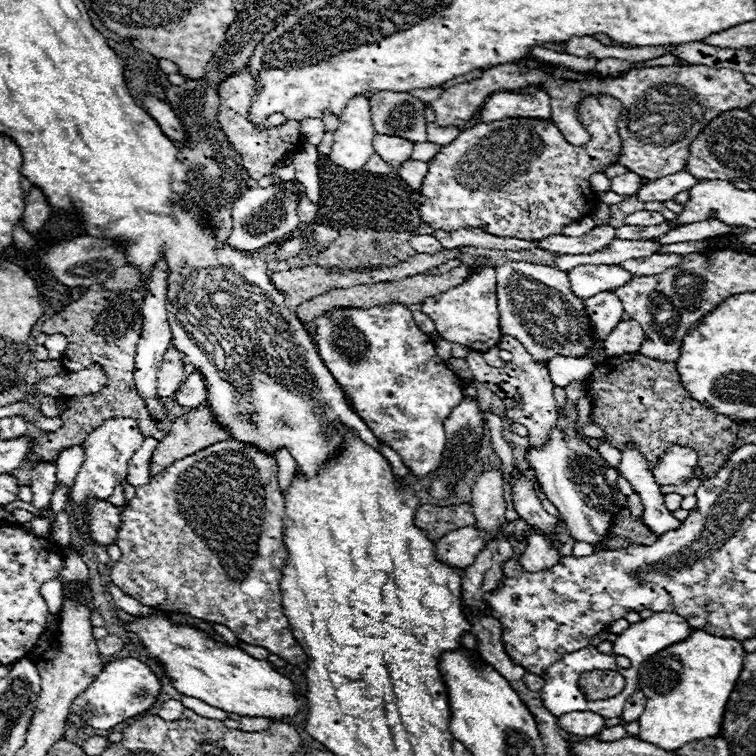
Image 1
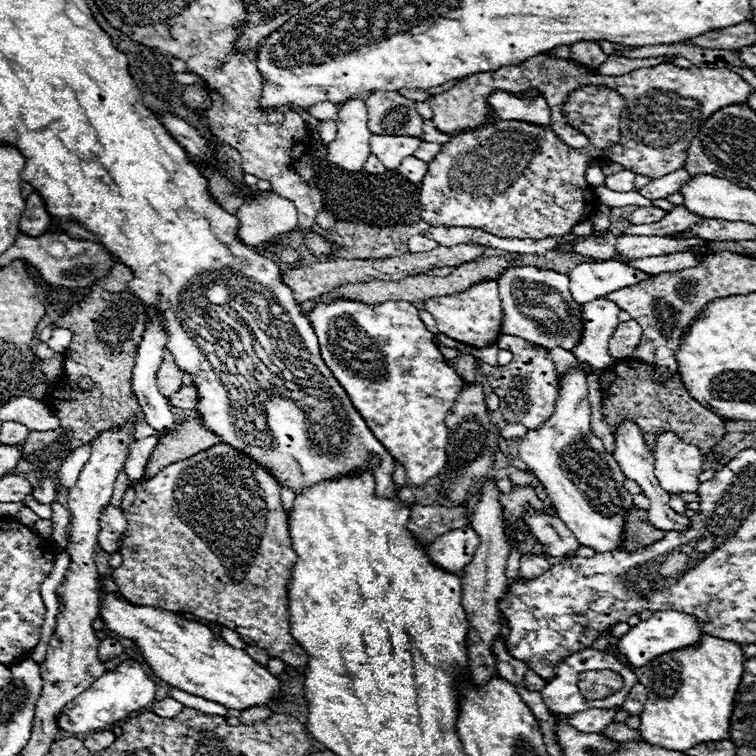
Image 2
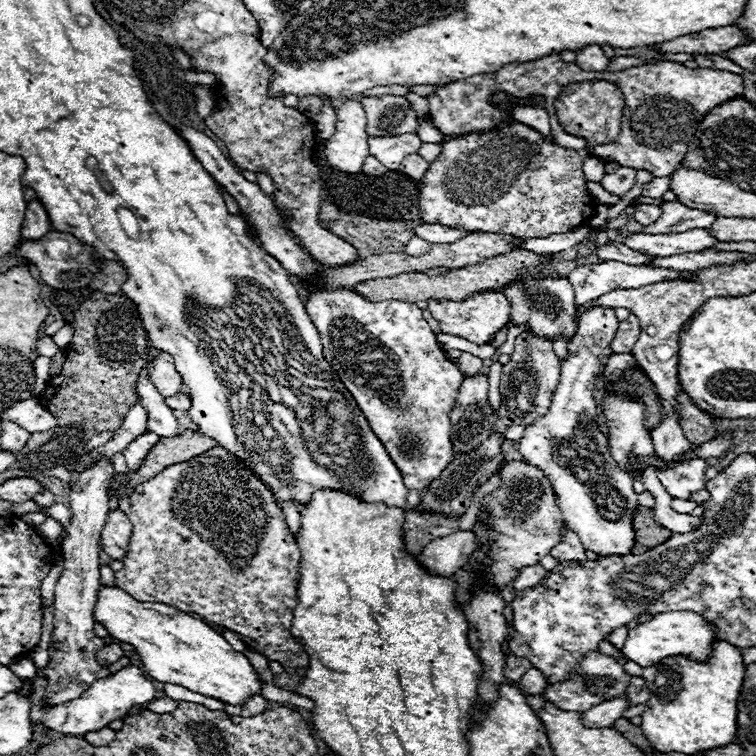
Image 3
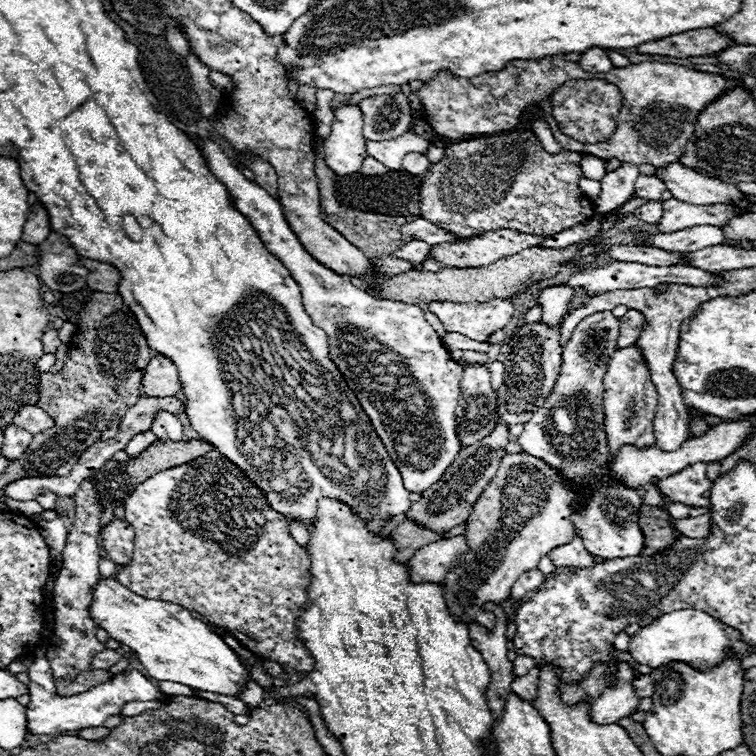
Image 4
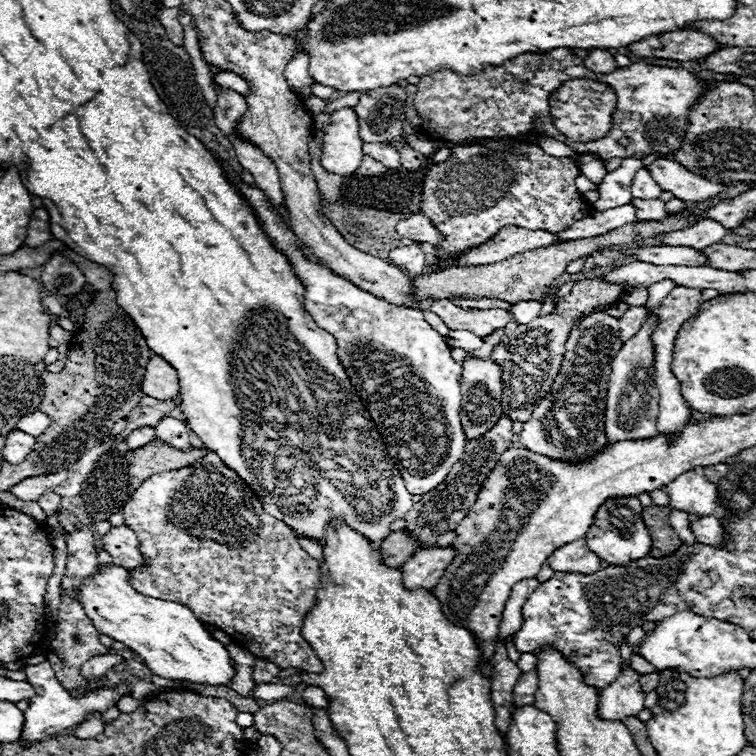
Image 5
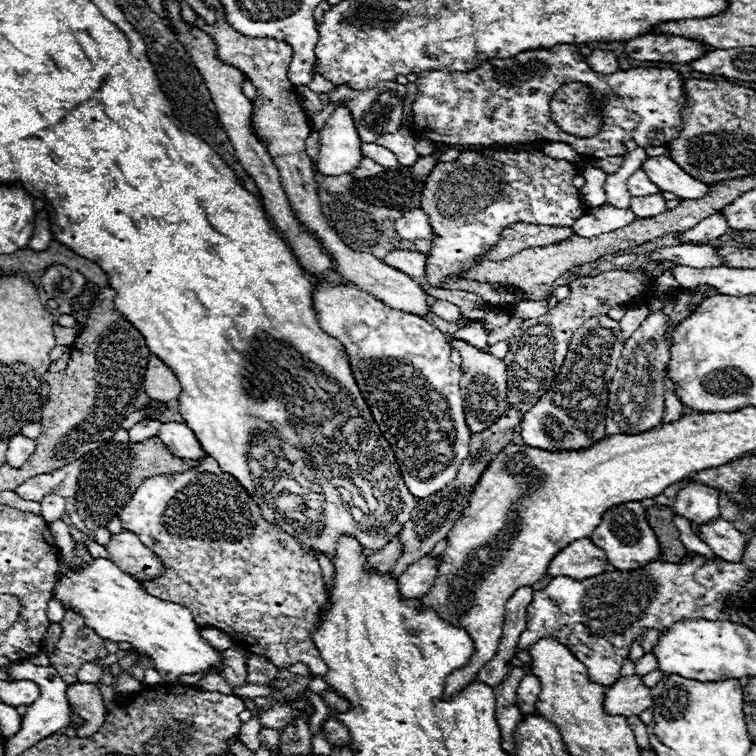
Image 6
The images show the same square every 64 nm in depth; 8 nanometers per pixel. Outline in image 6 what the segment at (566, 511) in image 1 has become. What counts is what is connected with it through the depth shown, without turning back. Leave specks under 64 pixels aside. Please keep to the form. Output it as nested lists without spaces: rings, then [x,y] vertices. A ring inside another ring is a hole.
[[[606,314],[602,316],[594,316],[588,318],[570,338],[570,346],[568,346],[568,354],[560,366],[560,372],[554,380],[554,384],[550,386],[550,390],[530,408],[530,412],[526,412],[524,420],[522,420],[522,440],[526,446],[530,448],[540,448],[540,450],[582,450],[582,448],[590,448],[596,442],[600,442],[606,432],[604,432],[604,418],[606,418],[606,400],[608,400],[608,384],[610,378],[614,376],[616,370],[616,362],[618,356],[622,354],[624,348],[624,338],[620,336],[620,326],[616,320],[608,318]],[[624,502],[608,508],[602,514],[602,522],[598,524],[598,528],[590,534],[590,540],[604,550],[606,560],[618,570],[636,570],[650,560],[660,560],[658,540],[654,538],[654,532],[646,522],[646,512],[640,502]]]

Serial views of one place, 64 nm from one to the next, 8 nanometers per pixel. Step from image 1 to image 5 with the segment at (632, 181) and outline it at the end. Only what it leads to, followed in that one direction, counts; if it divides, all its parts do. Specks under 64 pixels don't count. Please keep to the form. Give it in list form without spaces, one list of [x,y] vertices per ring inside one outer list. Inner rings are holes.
[[[624,158],[622,166],[616,168],[614,172],[608,172],[606,178],[600,184],[600,198],[594,202],[594,208],[598,212],[616,208],[616,206],[624,206],[632,200],[630,194],[630,186],[634,180],[634,174],[642,168],[642,160],[640,158]]]

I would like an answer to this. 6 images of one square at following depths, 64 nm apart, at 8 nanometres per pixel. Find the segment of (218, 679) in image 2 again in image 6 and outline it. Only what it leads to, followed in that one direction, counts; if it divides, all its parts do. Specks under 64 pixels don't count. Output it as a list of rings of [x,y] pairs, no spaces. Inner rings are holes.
[[[96,558],[84,572],[80,574],[72,574],[68,572],[62,582],[56,586],[54,590],[56,598],[66,606],[70,606],[72,610],[78,610],[78,614],[82,614],[86,618],[86,626],[90,626],[100,638],[104,640],[112,640],[112,642],[128,642],[134,650],[144,652],[154,670],[158,670],[158,674],[172,682],[184,674],[196,674],[196,672],[206,672],[208,668],[216,668],[214,674],[218,674],[218,668],[222,668],[222,652],[216,650],[214,646],[210,646],[202,636],[200,636],[200,626],[194,622],[192,612],[176,602],[166,602],[166,600],[158,600],[150,594],[146,594],[136,578],[132,578],[130,574],[126,574],[122,568],[118,568],[114,562],[104,560],[104,558]]]

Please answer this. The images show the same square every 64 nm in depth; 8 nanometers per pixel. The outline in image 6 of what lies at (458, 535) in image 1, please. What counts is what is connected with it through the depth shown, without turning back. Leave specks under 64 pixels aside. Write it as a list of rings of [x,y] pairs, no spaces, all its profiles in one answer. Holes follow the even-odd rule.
[[[426,554],[418,562],[410,564],[402,572],[402,576],[398,578],[398,590],[400,590],[400,594],[404,598],[420,598],[422,594],[426,594],[434,586],[440,562],[442,562],[440,556],[432,558],[430,554]]]

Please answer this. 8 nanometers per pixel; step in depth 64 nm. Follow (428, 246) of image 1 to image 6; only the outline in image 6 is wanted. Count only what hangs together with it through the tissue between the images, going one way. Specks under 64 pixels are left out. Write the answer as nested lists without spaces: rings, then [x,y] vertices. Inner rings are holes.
[[[394,250],[384,258],[384,262],[396,270],[404,270],[404,274],[418,282],[426,278],[426,256],[416,250]]]

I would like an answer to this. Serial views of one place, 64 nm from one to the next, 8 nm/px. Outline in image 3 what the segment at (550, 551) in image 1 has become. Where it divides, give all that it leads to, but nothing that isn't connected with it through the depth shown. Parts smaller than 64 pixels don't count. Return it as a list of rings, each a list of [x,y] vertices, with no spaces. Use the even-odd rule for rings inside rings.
[[[540,562],[534,564],[534,566],[526,566],[524,570],[520,570],[518,578],[514,580],[514,588],[516,590],[522,590],[522,588],[536,586],[544,578],[544,574],[546,574],[546,570],[544,570],[544,566]]]

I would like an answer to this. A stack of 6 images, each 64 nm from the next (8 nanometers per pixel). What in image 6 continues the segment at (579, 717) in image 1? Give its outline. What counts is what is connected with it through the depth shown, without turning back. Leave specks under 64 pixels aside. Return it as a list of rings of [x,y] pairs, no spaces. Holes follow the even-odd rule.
[[[624,676],[618,678],[612,686],[606,688],[604,694],[604,710],[612,716],[638,716],[646,708],[652,706],[650,688],[642,686],[640,676]]]

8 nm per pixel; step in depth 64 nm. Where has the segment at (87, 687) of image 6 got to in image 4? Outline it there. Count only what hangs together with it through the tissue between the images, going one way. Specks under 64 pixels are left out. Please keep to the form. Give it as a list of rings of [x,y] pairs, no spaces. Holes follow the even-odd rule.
[[[104,726],[90,728],[90,730],[80,730],[78,732],[78,736],[84,738],[84,740],[104,740],[104,738],[108,738],[108,734],[110,734],[110,730],[104,728]]]

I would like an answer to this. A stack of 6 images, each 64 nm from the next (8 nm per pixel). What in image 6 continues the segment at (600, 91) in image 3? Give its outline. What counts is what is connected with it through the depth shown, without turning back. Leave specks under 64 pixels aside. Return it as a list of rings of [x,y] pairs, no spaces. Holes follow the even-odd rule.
[[[570,82],[558,88],[552,96],[550,108],[552,108],[552,120],[572,136],[588,138],[600,132],[602,116],[594,106],[590,86],[582,82]]]

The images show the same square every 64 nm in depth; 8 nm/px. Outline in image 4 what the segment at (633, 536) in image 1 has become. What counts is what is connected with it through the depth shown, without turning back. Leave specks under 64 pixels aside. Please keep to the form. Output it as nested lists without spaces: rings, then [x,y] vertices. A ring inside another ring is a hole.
[[[640,506],[638,510],[638,524],[644,534],[644,548],[640,554],[650,556],[658,550],[664,550],[678,538],[678,532],[670,528],[666,522],[666,512],[662,512],[658,506]]]

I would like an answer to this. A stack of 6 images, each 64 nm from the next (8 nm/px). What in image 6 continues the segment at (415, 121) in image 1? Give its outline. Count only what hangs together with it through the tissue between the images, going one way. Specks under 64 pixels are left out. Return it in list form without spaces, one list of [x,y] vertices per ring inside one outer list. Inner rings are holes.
[[[382,82],[370,90],[350,90],[348,86],[340,86],[330,92],[332,102],[346,100],[346,108],[354,114],[356,130],[362,142],[376,142],[380,136],[400,130],[404,116],[404,96],[406,96],[406,86],[398,82]]]

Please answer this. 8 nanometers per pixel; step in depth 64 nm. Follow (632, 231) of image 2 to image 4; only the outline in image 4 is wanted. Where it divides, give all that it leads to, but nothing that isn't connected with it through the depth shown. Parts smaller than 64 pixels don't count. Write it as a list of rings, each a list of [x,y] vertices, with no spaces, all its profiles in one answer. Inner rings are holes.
[[[676,198],[664,202],[662,220],[656,224],[658,232],[678,232],[692,226],[722,226],[726,220],[738,214],[730,214],[726,206],[686,206]]]

